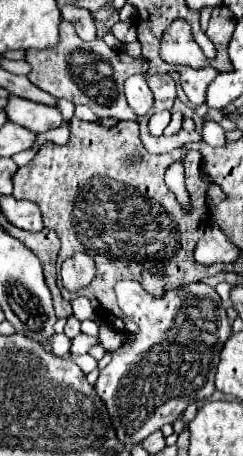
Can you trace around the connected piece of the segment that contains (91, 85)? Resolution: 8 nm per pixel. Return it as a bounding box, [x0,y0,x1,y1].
[25,22,202,154]

